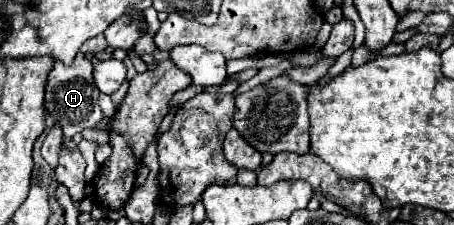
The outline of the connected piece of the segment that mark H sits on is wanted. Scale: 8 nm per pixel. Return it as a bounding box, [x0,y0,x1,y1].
[46,54,102,138]

